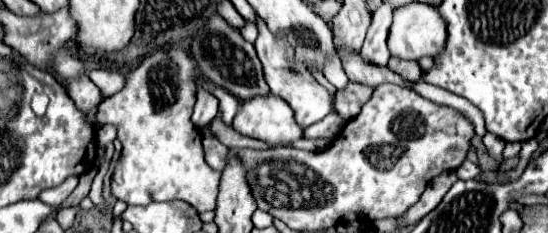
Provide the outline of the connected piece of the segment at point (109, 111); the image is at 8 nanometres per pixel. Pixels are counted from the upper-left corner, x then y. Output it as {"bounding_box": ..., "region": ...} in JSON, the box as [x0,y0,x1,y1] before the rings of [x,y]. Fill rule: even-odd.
{"bounding_box":[97,47,221,213],"region":[[[171,47],[159,49],[153,55],[145,57],[141,65],[127,75],[127,85],[113,97],[107,97],[99,105],[97,121],[101,125],[115,123],[117,137],[123,143],[123,151],[119,161],[115,163],[115,171],[111,177],[111,193],[115,199],[125,201],[127,205],[149,205],[151,201],[185,201],[193,205],[199,213],[213,211],[217,199],[217,187],[221,173],[213,171],[203,159],[201,147],[201,131],[191,123],[191,113],[195,105],[195,81],[197,81],[197,67],[187,51]]]}

